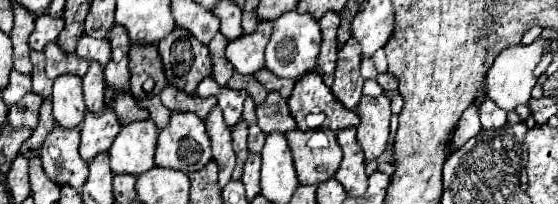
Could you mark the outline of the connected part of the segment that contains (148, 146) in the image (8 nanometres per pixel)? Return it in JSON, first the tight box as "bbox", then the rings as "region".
{"bbox":[109,118,159,174],"region":[[[151,118],[121,126],[109,150],[111,170],[115,174],[141,174],[153,168],[157,134],[159,130]]]}

